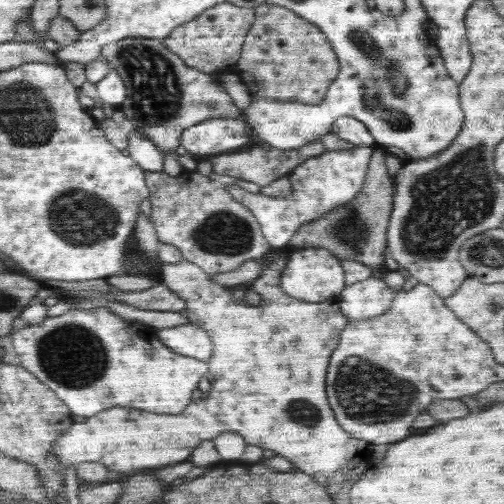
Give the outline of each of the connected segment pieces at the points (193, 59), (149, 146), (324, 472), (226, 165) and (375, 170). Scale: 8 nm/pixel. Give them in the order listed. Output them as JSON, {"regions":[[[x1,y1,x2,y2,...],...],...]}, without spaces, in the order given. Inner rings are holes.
{"regions":[[[222,2,200,13,194,19,178,25,170,35,162,39,164,47,174,52,186,66,209,74,232,71,241,55,244,37,249,33,255,19,255,10,244,9]],[[134,131,128,134,130,156,137,161,144,171,160,172,163,170,164,153,154,146,154,141,145,132]],[[273,249,263,256,262,273,249,284,249,288,260,295,261,302,257,306,242,301,234,302,230,295,232,287,214,283,206,272,186,259,175,264,162,263,162,283,186,301,186,317,208,334,213,345,214,353,207,361,212,379,210,392,196,401,190,401,180,414,161,415,136,408,114,407,84,421,75,422,54,442,50,450,54,451,62,466,72,464,76,467,80,463,90,462,104,465,111,475,113,472,130,474,140,468,165,467,188,461,190,454,203,440,213,440,223,432,238,432,247,445,254,444,262,449,273,450,276,455,284,456,294,467,312,475,315,482,325,487,334,472,349,470,363,462,365,453,369,451,368,442,354,438,340,427,324,390,330,357,338,347,342,329,349,320,346,315,342,315,339,301,335,298,306,302,291,297,282,290,280,280,289,255,280,249]],[[331,132,316,139,310,141,310,143,293,149,279,149,274,147,262,148,260,144,248,146,243,150,238,150,228,153,220,153,215,155,214,158,209,160,212,164,212,173,218,175,231,176,240,181,248,181,256,183,261,187,272,184,274,180,284,177,289,173,296,165,302,163,303,160,318,156,326,151,351,149,356,147,351,142,342,140,338,135]],[[375,145,359,194,348,204,334,208,329,214,320,216,313,222,301,224,298,231,289,239,286,247,292,250,324,249,340,262,352,260,351,262,358,262,372,269,373,272,386,273,387,229,393,210,395,192,395,181,388,175,386,152,385,148]]]}

